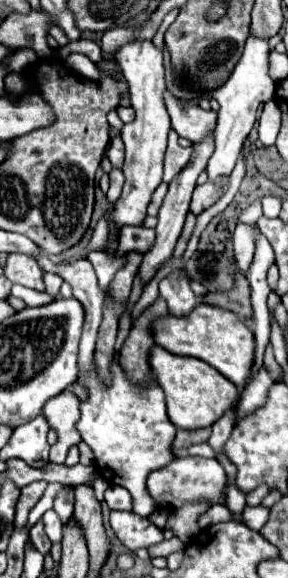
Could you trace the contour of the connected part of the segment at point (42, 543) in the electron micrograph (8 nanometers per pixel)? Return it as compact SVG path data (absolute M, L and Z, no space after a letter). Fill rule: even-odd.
M39 521L33 529L31 529L31 543L41 551L41 553L49 553L51 549L51 541L43 531L43 521Z

